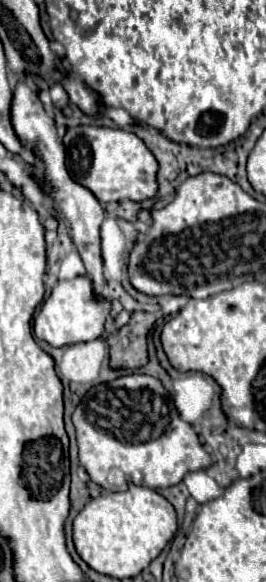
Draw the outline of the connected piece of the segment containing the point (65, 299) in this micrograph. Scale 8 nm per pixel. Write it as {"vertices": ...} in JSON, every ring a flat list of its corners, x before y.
{"vertices":[[77,276,73,280,59,280,51,290,51,296,43,302,39,314,33,320,33,332,39,340,49,342,51,346,65,346,77,342,89,342,101,338,103,324,109,316,111,304,107,300,95,300,93,284,87,276]]}

